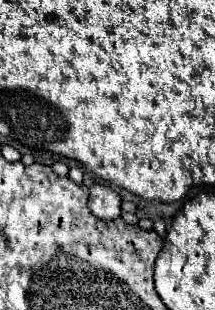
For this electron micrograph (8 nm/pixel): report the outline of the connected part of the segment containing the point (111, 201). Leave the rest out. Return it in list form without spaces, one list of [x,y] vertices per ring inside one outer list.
[[[91,185],[89,187],[89,209],[93,211],[95,217],[103,219],[103,221],[111,221],[111,219],[117,219],[119,213],[121,213],[121,197],[111,189],[111,187],[105,187],[105,185]]]

